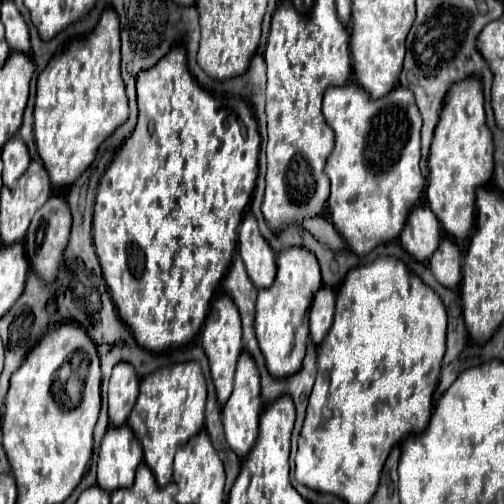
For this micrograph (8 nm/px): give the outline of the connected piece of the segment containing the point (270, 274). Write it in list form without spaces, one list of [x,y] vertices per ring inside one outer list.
[[[247,212],[239,228],[239,254],[245,262],[247,274],[257,288],[271,286],[277,274],[275,252],[257,228],[257,218]]]

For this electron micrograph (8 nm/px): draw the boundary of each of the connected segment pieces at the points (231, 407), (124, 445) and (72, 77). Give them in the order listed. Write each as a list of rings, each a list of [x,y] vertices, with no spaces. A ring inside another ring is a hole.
[[[241,352],[239,362],[237,362],[237,372],[235,372],[235,382],[233,382],[233,394],[223,406],[223,426],[225,426],[225,438],[231,446],[231,450],[239,456],[245,458],[249,454],[251,446],[257,442],[259,434],[259,414],[261,414],[263,402],[261,402],[261,384],[259,384],[259,374],[257,366],[253,362],[253,356],[249,352]]]
[[[127,424],[109,426],[99,448],[97,484],[107,492],[131,486],[141,460],[143,446],[137,434]]]
[[[107,6],[95,28],[57,54],[37,80],[33,136],[37,154],[55,186],[71,186],[93,162],[99,144],[129,116],[121,78],[119,18]]]

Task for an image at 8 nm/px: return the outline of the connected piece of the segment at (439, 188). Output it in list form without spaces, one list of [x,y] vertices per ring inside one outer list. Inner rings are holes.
[[[479,76],[455,82],[443,102],[429,154],[427,202],[441,226],[457,242],[465,242],[475,218],[475,190],[491,180],[493,138],[485,124],[483,80]]]

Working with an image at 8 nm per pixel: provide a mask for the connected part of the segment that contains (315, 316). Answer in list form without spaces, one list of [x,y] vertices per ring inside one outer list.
[[[329,286],[319,288],[309,310],[309,334],[315,344],[321,344],[329,326],[333,324],[335,314],[335,292]]]

